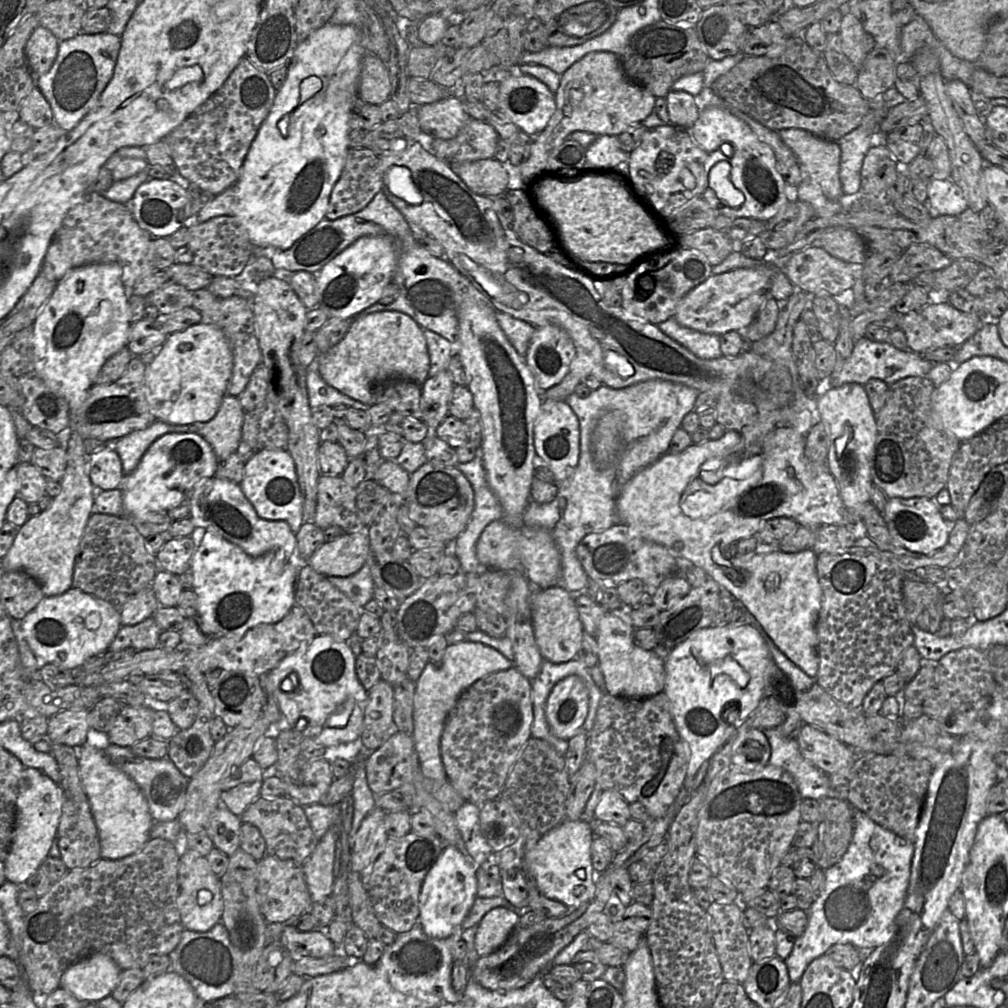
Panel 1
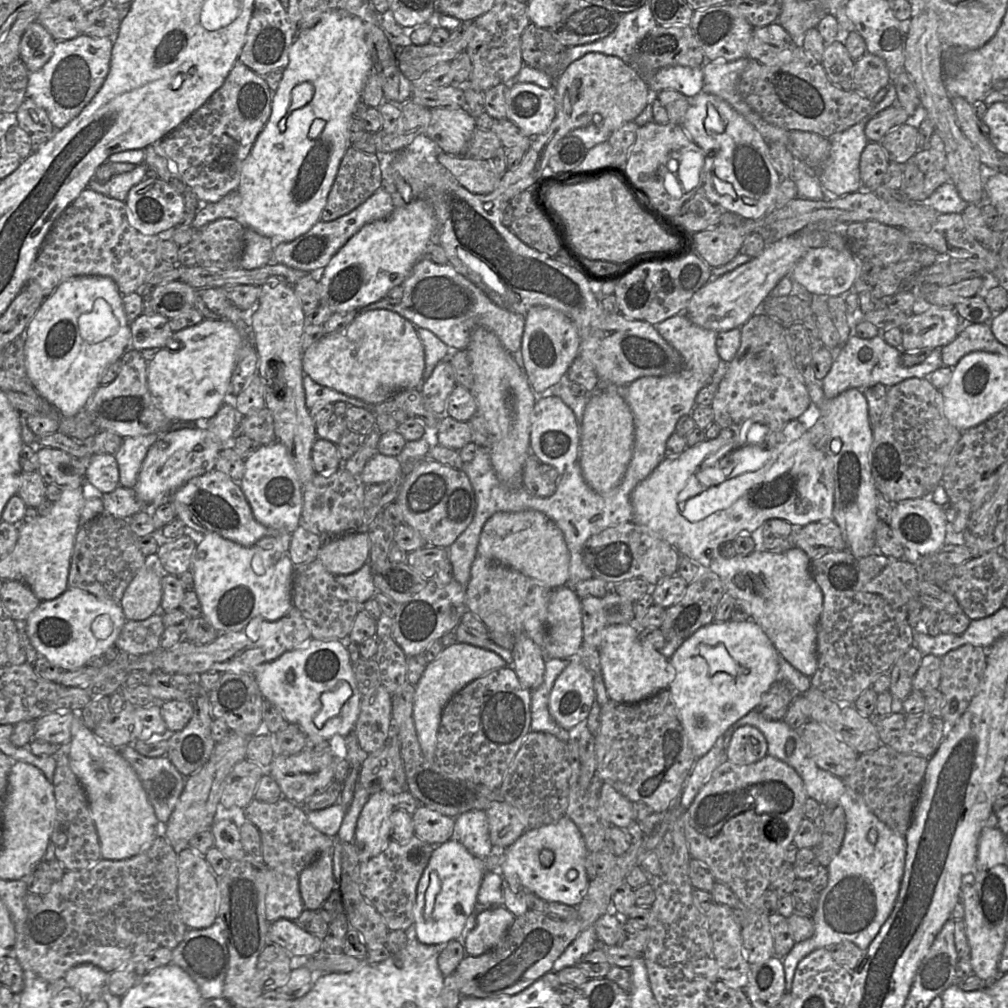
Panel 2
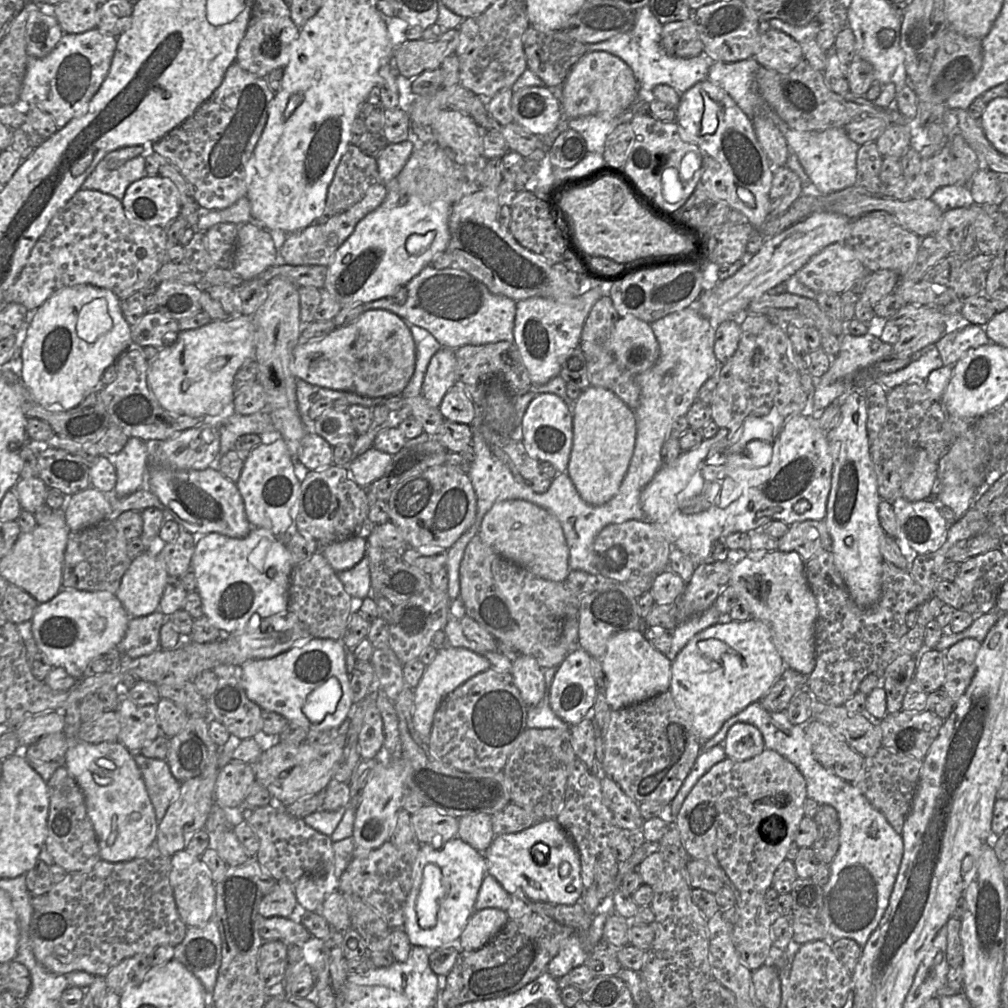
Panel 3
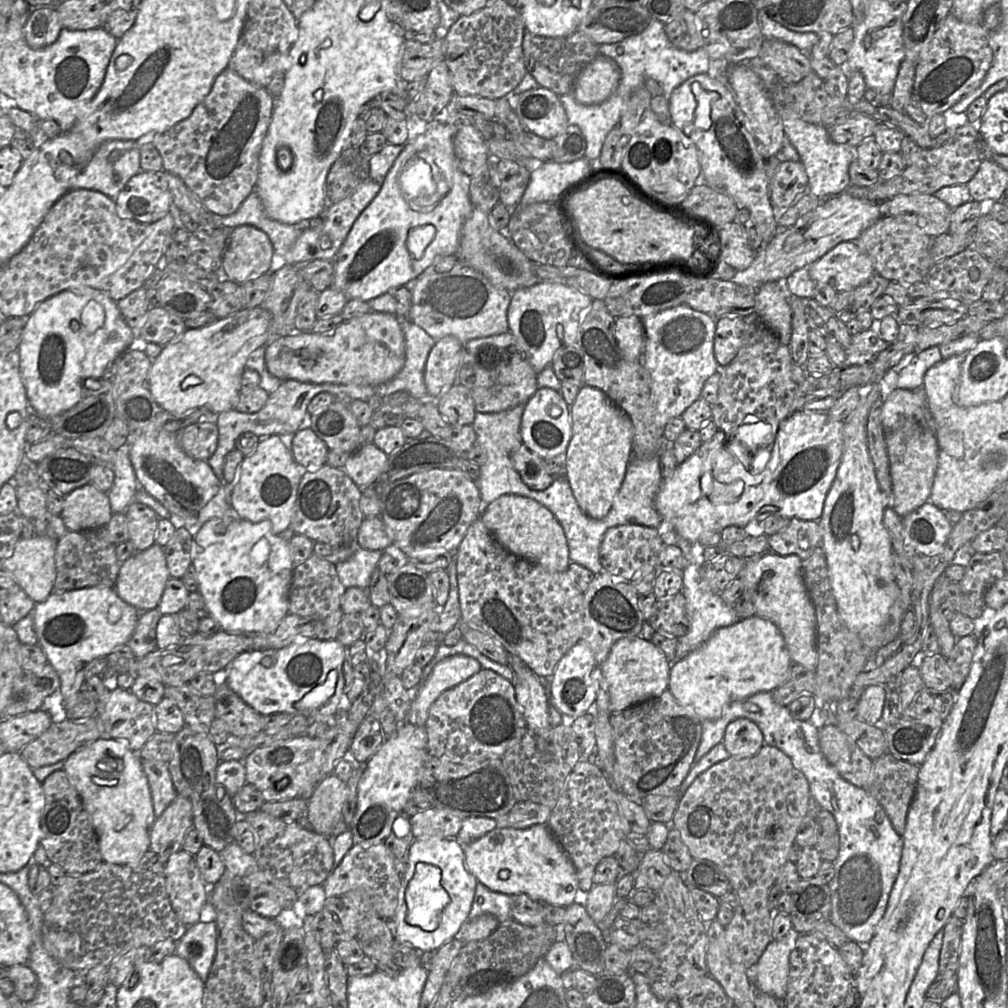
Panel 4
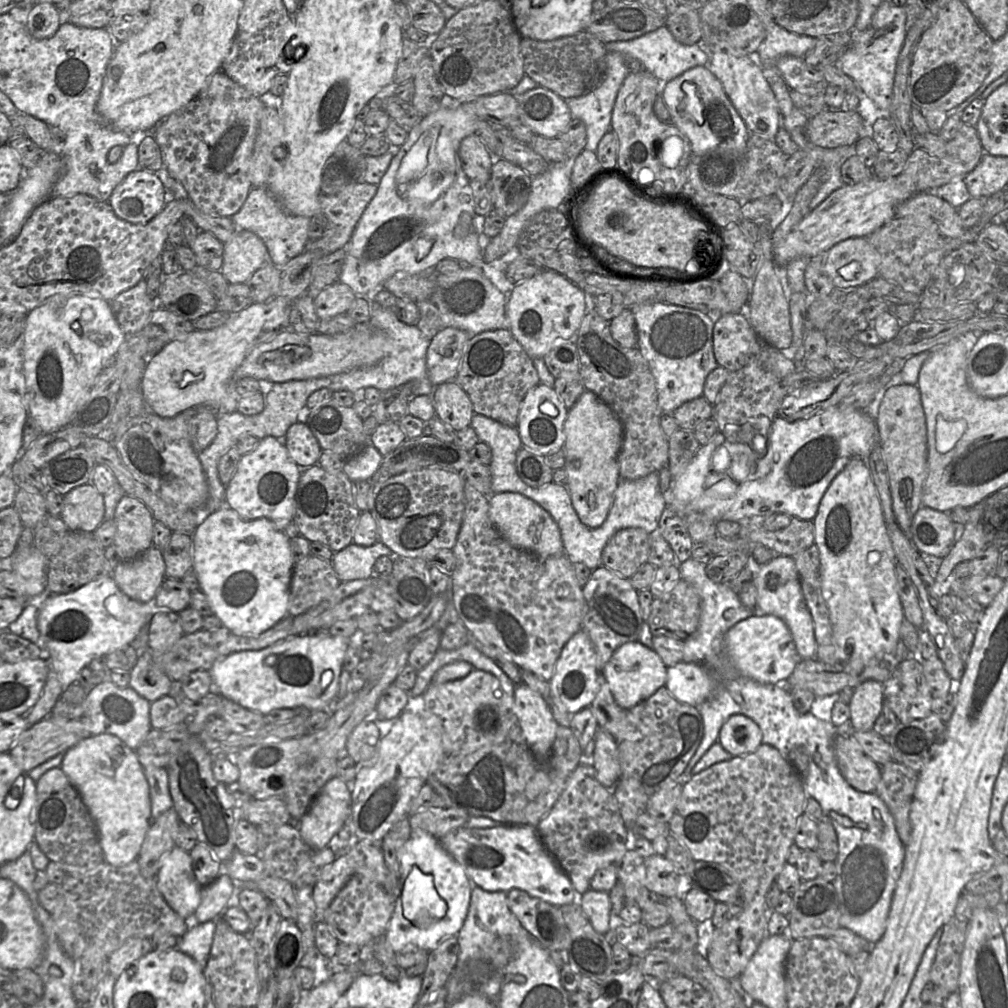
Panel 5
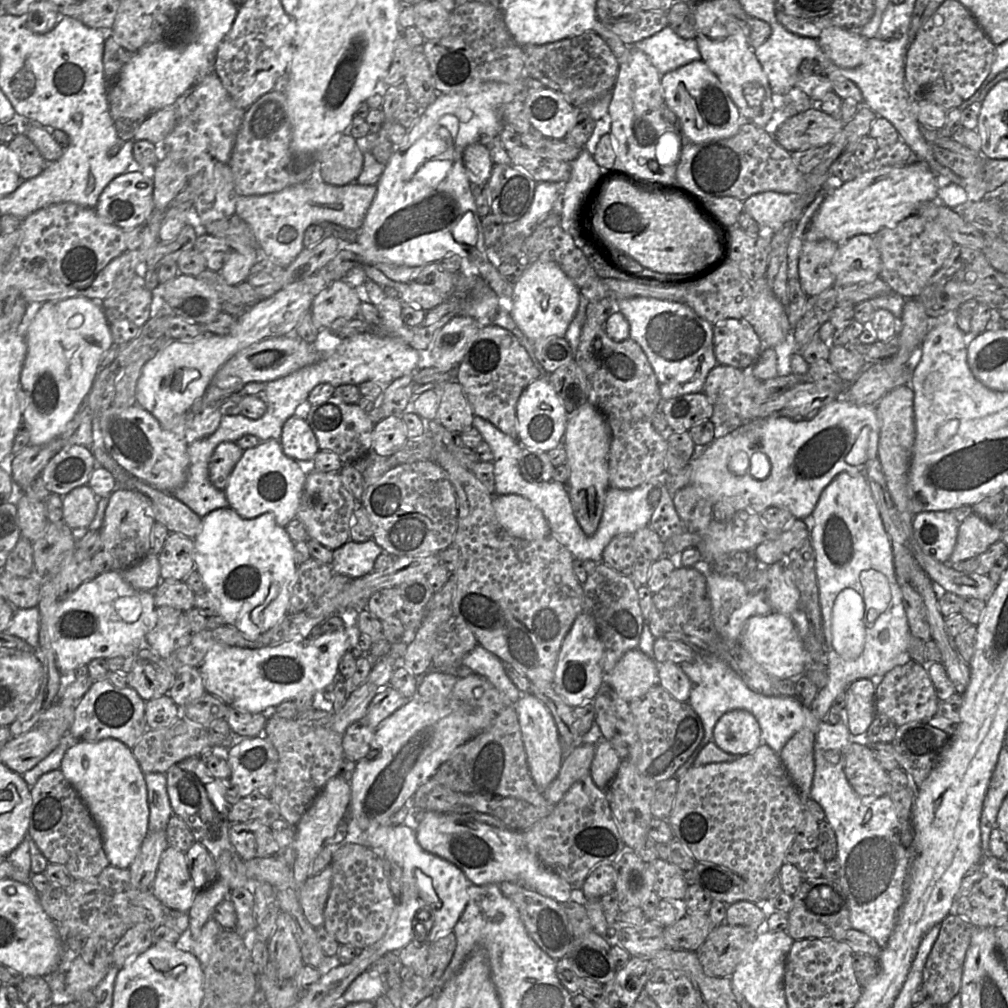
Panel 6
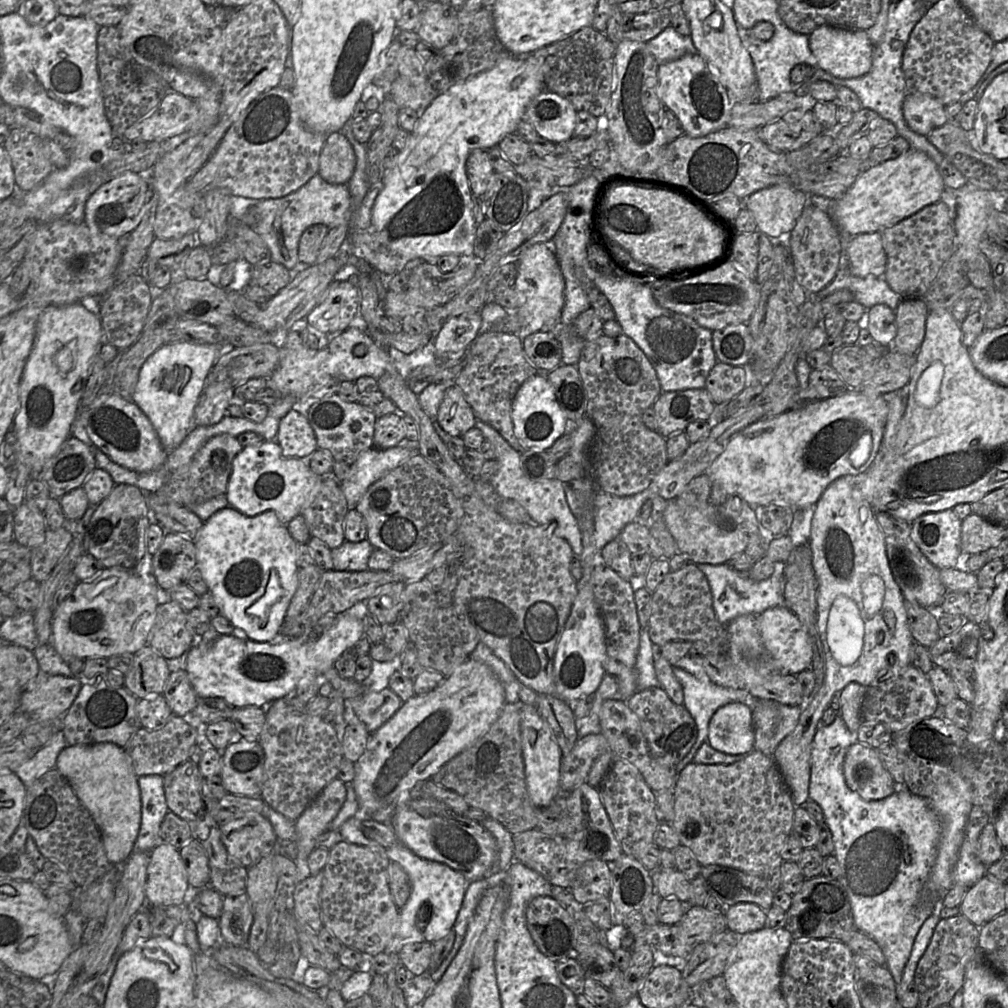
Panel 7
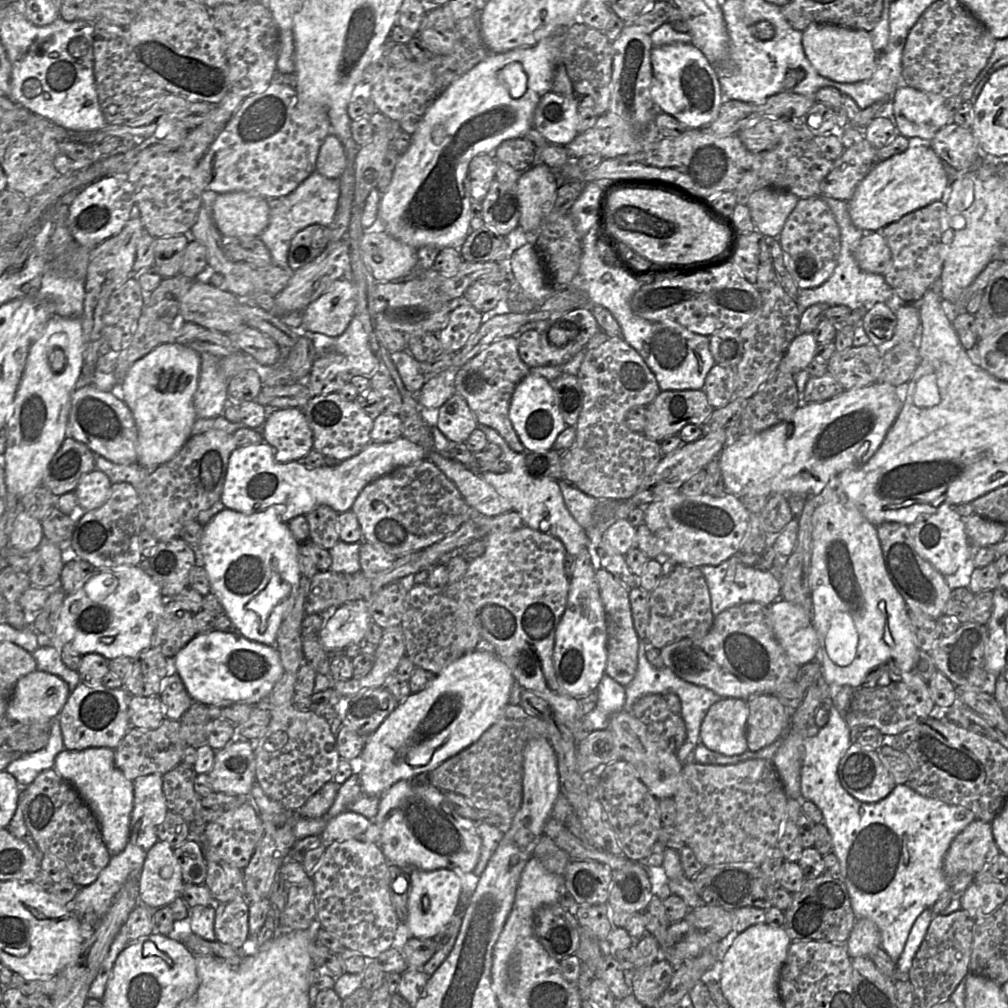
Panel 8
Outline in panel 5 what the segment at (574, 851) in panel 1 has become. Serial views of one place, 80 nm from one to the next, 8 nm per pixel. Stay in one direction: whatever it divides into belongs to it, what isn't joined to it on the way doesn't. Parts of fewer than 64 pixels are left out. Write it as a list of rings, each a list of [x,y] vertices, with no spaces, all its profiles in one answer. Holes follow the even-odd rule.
[[[461,826],[439,840],[445,850],[464,868],[472,885],[491,892],[520,889],[556,907],[573,903],[574,887],[569,877],[546,852],[534,826]]]

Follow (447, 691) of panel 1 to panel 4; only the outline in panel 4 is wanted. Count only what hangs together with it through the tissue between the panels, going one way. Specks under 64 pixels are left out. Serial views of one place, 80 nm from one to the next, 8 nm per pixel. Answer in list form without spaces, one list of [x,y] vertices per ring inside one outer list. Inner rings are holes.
[[[466,655],[447,657],[436,664],[412,702],[407,722],[425,727],[429,709],[446,690],[467,680],[482,669],[478,660]]]

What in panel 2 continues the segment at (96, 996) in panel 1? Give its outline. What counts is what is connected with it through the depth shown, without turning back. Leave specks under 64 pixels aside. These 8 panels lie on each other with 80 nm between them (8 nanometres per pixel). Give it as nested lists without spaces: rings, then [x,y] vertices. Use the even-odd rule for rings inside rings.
[[[83,963],[70,968],[65,974],[65,982],[68,987],[78,991],[82,996],[88,996],[93,992],[101,992],[107,988],[109,973],[100,967]]]

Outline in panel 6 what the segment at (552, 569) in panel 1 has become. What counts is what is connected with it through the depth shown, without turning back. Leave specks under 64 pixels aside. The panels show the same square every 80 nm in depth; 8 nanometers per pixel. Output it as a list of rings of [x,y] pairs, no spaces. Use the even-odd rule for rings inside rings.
[[[517,494],[494,495],[492,503],[499,523],[512,536],[533,541],[551,534],[543,512],[527,498]]]

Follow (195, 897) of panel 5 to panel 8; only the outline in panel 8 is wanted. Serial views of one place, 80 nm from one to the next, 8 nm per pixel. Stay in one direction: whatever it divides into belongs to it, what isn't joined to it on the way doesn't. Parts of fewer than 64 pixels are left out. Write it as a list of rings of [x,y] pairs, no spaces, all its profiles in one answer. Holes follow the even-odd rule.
[[[158,841],[148,851],[139,878],[139,902],[158,909],[181,897],[184,880],[173,849]]]

